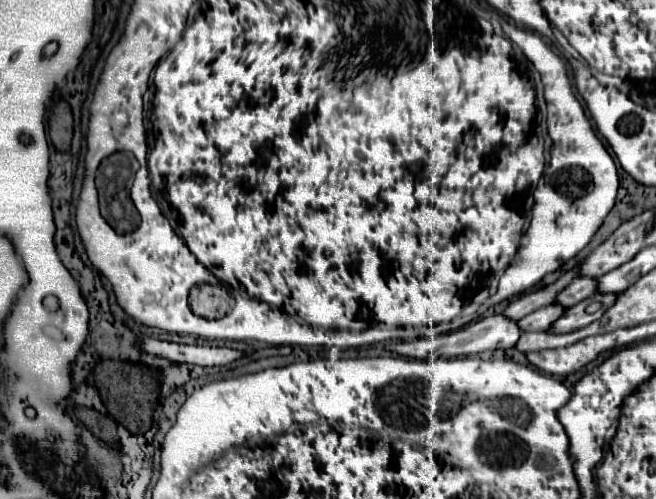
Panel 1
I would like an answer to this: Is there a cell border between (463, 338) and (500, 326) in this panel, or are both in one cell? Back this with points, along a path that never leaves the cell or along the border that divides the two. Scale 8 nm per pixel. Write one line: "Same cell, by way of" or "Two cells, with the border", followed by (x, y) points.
Same cell, by way of (476, 337)

